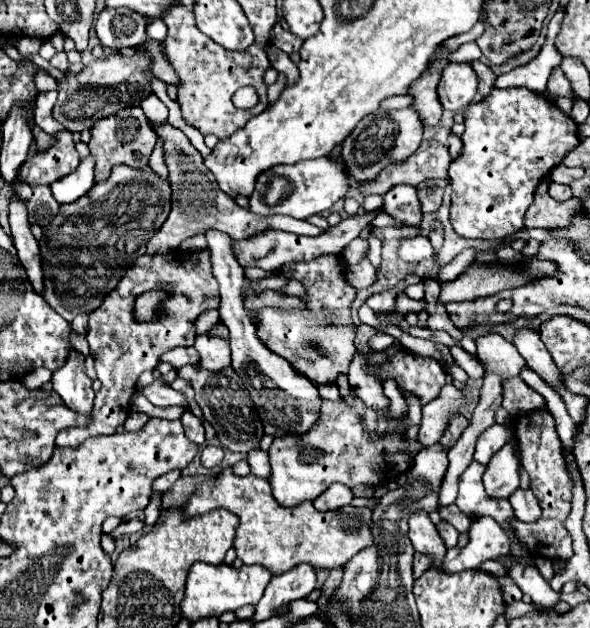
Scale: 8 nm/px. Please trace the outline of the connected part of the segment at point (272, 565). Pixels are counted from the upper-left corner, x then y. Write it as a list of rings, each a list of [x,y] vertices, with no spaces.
[[[231,468],[219,472],[213,480],[209,478],[197,484],[195,494],[183,508],[187,516],[205,514],[211,508],[225,508],[237,514],[241,518],[235,534],[237,558],[241,558],[243,564],[259,564],[273,576],[279,576],[301,562],[323,570],[343,568],[351,556],[373,544],[371,508],[345,506],[331,512],[317,512],[311,502],[285,508],[273,498],[267,480],[261,480],[253,474],[239,478],[231,472]]]

